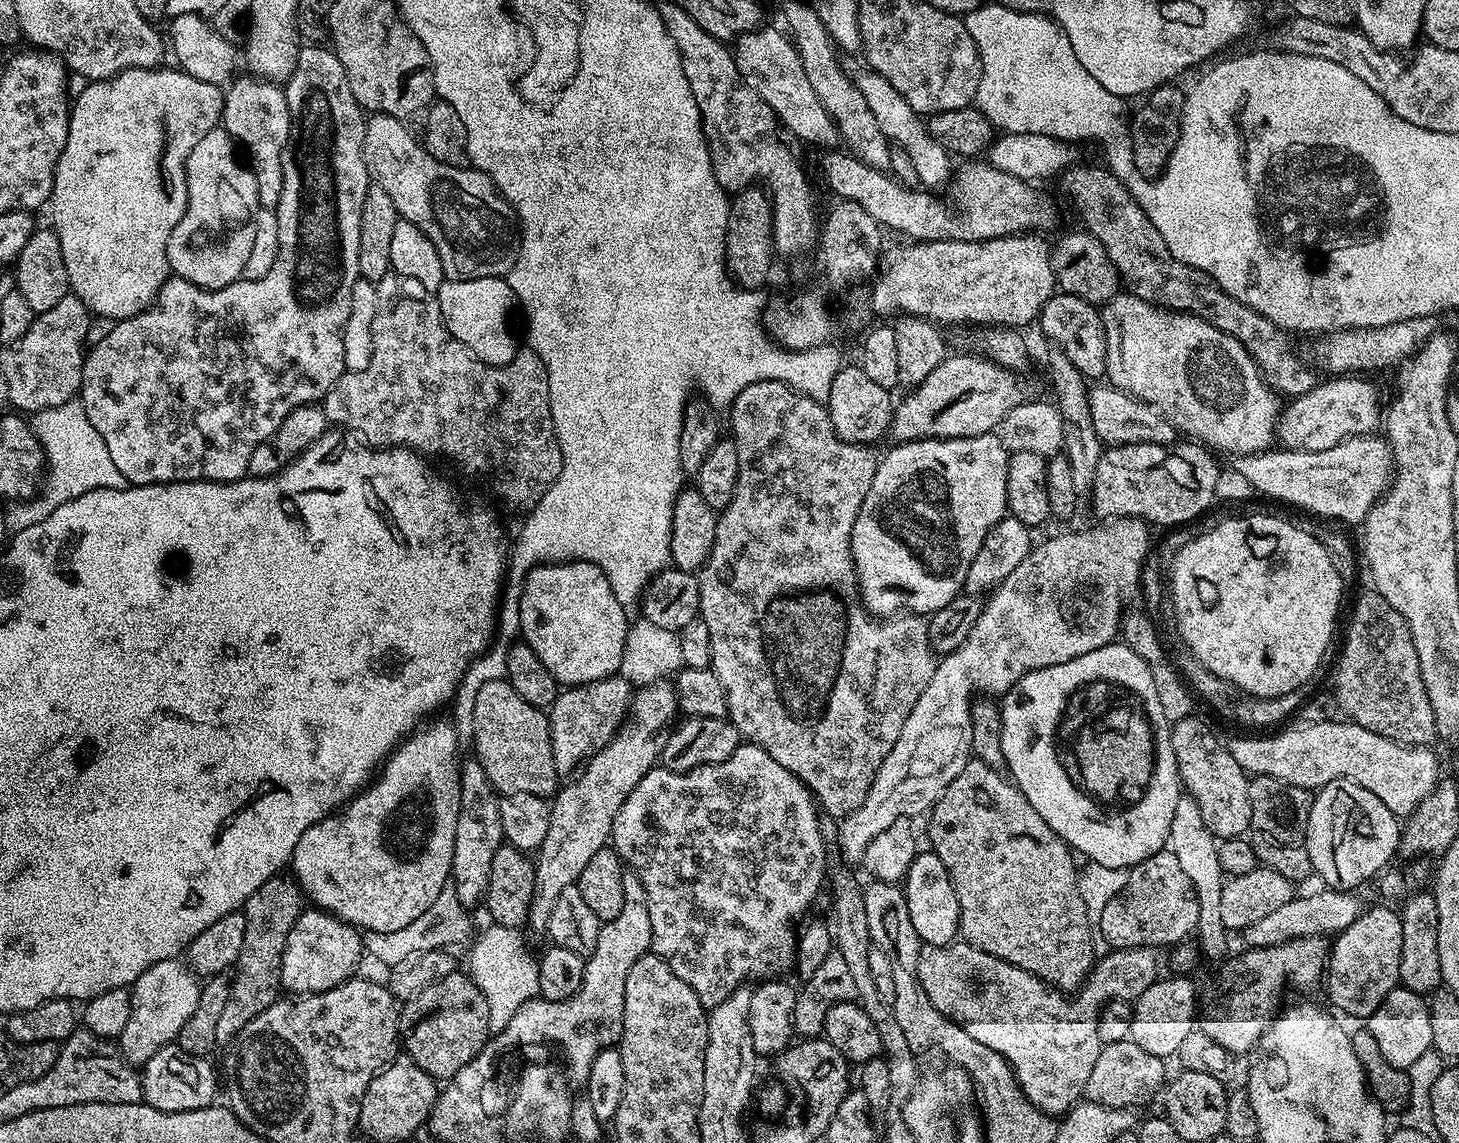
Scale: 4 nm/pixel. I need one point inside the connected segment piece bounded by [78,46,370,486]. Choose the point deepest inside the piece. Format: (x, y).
(185, 390)

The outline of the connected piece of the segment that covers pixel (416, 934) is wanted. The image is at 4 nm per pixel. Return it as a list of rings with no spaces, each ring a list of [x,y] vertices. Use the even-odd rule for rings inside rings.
[[[451,886],[446,887],[442,890],[442,894],[438,894],[438,898],[434,898],[429,909],[409,925],[394,931],[364,932],[362,936],[364,952],[384,963],[385,966],[391,966],[402,962],[402,958],[406,958],[407,955],[422,954],[430,949],[452,948],[454,947],[452,945],[458,943],[459,940],[467,938],[468,931],[472,928],[468,916],[469,913],[460,905]]]

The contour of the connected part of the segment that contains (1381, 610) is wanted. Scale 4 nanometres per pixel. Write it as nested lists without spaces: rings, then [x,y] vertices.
[[[1367,590],[1356,600],[1352,608],[1352,621],[1348,624],[1348,633],[1344,636],[1344,649],[1340,652],[1340,661],[1336,664],[1336,688],[1334,695],[1339,711],[1351,723],[1366,730],[1374,730],[1386,738],[1400,744],[1428,746],[1437,739],[1434,710],[1422,682],[1422,670],[1418,662],[1418,650],[1414,650],[1414,638],[1408,629],[1408,623],[1375,590]]]

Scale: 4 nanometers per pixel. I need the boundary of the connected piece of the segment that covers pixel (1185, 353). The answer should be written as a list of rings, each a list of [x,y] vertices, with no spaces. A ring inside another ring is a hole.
[[[1117,294],[1113,300],[1109,300],[1107,304],[1103,305],[1102,315],[1104,317],[1104,333],[1106,334],[1106,366],[1108,367],[1106,380],[1111,387],[1119,388],[1127,392],[1129,396],[1136,396],[1150,406],[1154,406],[1171,422],[1177,433],[1184,435],[1185,432],[1188,435],[1185,437],[1203,444],[1205,448],[1213,453],[1233,452],[1233,457],[1239,458],[1249,456],[1255,452],[1267,452],[1273,447],[1276,421],[1279,420],[1282,411],[1282,400],[1265,382],[1260,367],[1249,356],[1248,351],[1242,346],[1242,342],[1238,342],[1230,334],[1218,330],[1202,318],[1189,316],[1186,312],[1173,312],[1164,306],[1147,304],[1146,301],[1140,300],[1137,296],[1131,294]]]

